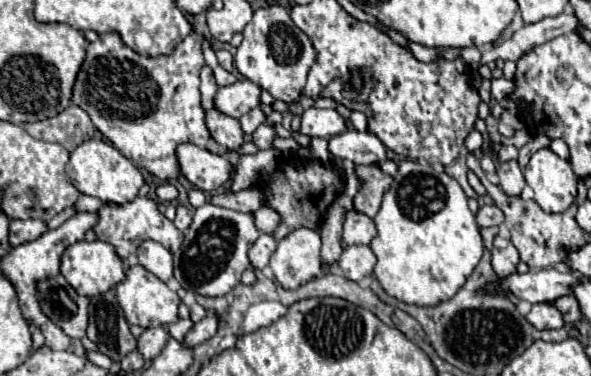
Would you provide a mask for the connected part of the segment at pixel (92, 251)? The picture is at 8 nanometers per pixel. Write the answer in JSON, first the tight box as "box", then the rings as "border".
{"box":[61,240,125,296],"border":[[[81,240],[81,242],[75,242],[73,246],[65,248],[65,252],[61,256],[61,274],[79,294],[97,296],[97,294],[111,290],[115,284],[119,284],[125,278],[125,268],[111,244],[101,242],[101,240],[95,240],[95,242]]]}

